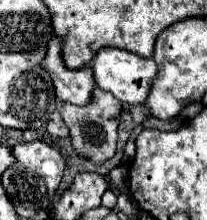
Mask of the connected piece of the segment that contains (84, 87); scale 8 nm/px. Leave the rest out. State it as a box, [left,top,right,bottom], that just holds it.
[42,36,96,106]

